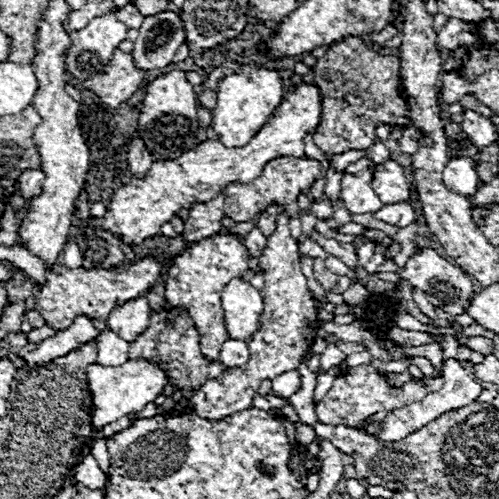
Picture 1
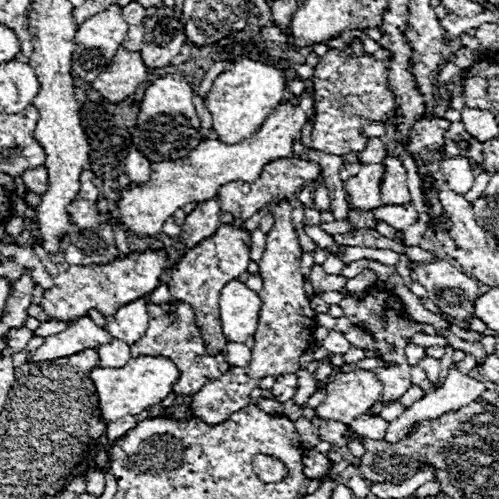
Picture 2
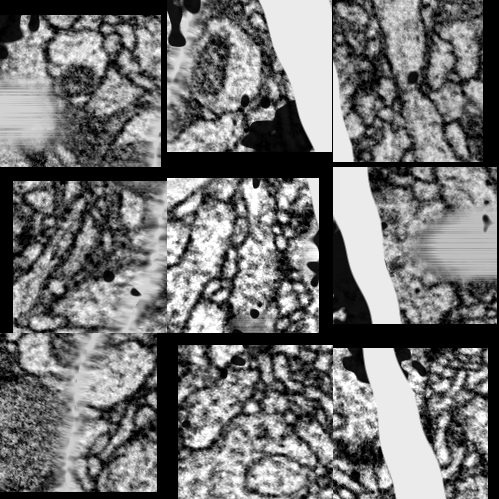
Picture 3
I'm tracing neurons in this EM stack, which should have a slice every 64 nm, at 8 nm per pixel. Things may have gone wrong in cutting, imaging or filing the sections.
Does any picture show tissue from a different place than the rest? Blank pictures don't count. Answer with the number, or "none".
none

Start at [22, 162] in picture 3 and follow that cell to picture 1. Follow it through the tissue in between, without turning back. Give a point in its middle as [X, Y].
[3, 146]

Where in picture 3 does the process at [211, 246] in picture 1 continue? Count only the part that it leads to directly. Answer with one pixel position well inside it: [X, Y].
[213, 231]

